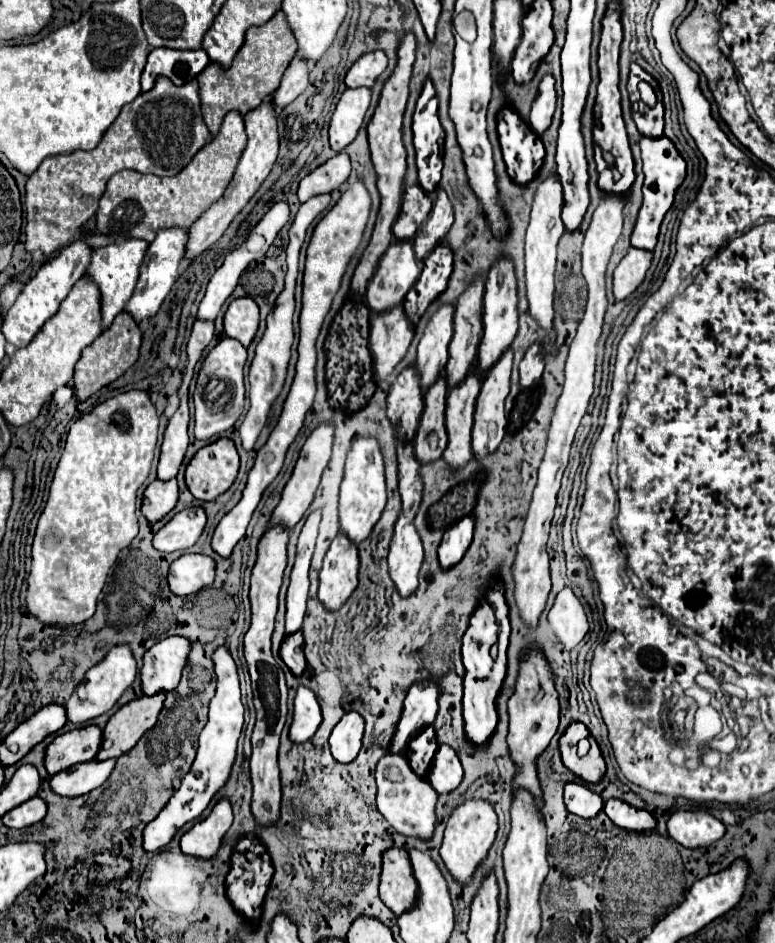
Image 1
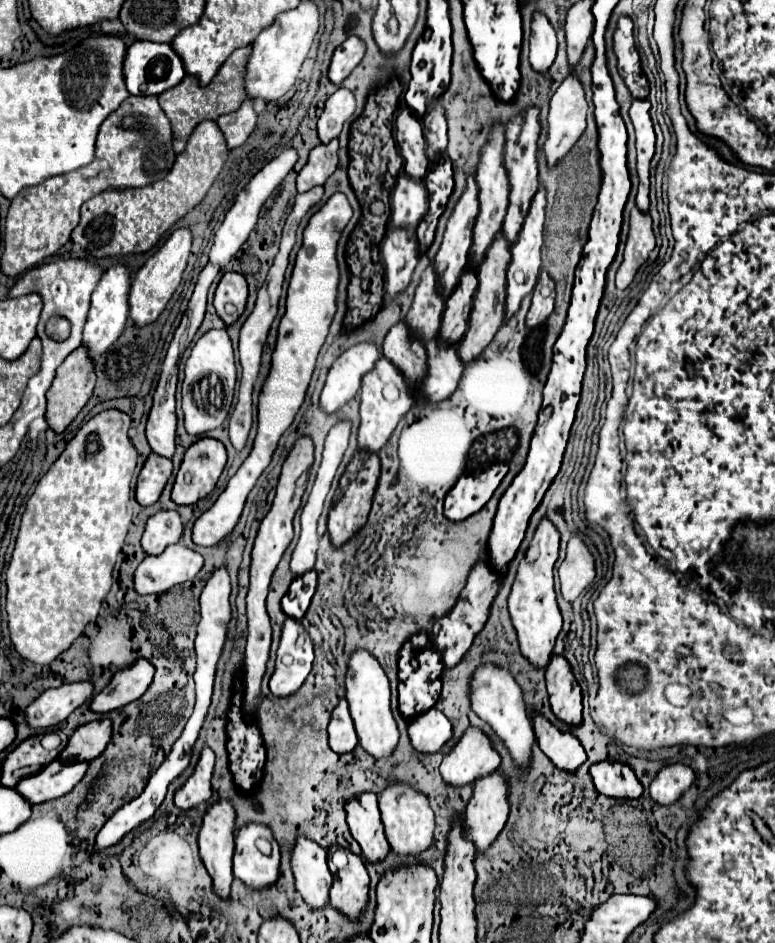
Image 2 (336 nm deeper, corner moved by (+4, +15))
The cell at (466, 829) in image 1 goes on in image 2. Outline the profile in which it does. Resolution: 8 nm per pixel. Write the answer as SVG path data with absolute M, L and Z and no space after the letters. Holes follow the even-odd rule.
M469 726L451 752L443 756L441 776L447 784L473 784L477 776L495 772L499 764L501 756L493 748L491 740L481 732L481 728Z

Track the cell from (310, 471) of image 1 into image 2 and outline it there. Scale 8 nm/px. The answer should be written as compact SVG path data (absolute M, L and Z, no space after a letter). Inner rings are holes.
M359 342L347 348L329 370L325 388L321 392L321 408L327 414L333 414L347 400L351 400L359 392L363 374L373 370L379 358L381 350L375 342Z

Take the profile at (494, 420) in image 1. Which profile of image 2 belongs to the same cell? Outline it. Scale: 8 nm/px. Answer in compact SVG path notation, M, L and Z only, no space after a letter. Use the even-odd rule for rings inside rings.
M539 186L537 196L533 196L533 204L529 208L529 214L525 218L525 224L521 226L521 232L517 236L517 240L511 246L511 254L513 260L509 264L507 270L507 318L513 316L523 300L525 294L533 292L535 284L537 284L537 276L539 276L539 268L541 268L541 246L543 246L543 222L545 222L545 200L547 190L545 186Z

